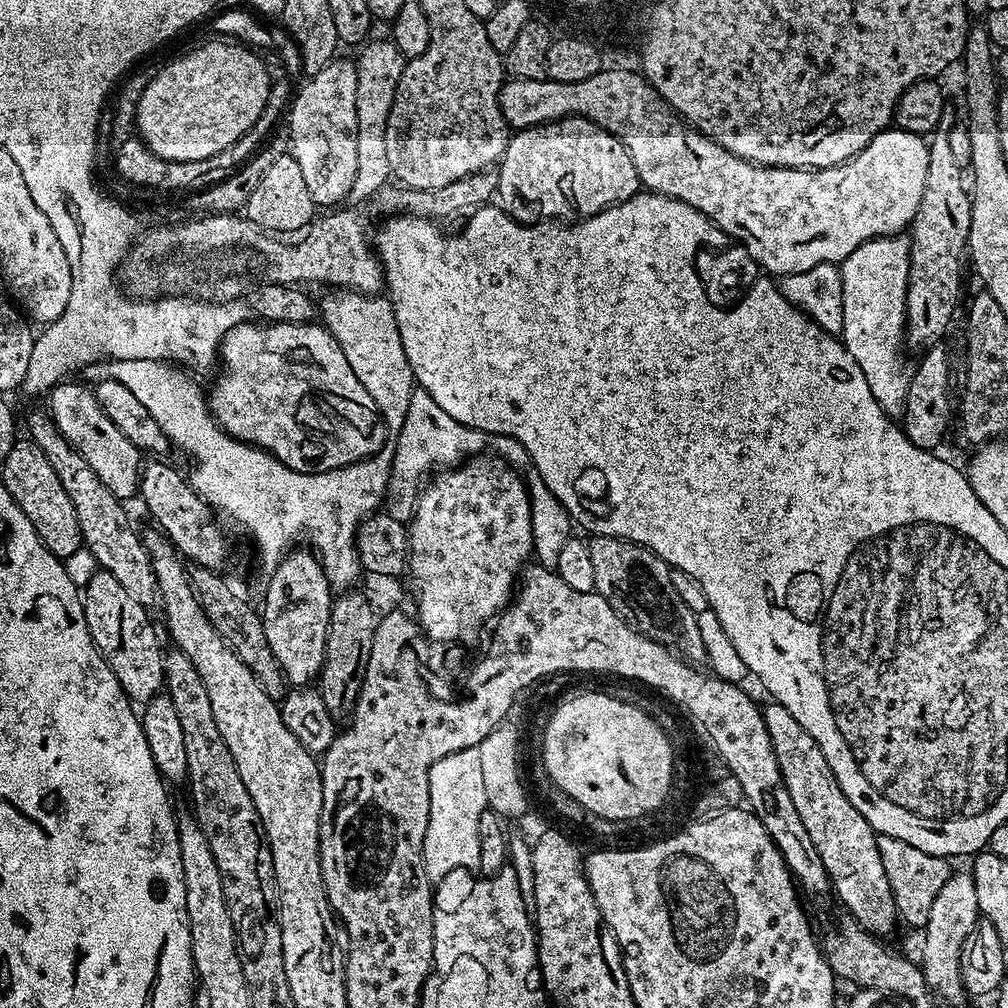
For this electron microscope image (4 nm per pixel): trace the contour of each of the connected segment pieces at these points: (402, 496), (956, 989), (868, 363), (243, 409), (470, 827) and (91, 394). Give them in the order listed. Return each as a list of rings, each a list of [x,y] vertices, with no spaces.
[[[416,386],[410,394],[410,406],[406,406],[402,430],[395,433],[394,440],[396,445],[393,446],[392,452],[390,451],[388,486],[382,508],[390,514],[390,518],[407,521],[414,510],[418,489],[425,477],[433,470],[459,465],[483,453],[487,449],[484,447],[487,446],[488,440],[490,441],[490,436],[487,432],[468,428],[462,422],[450,418],[450,414],[446,414],[446,410],[442,410],[442,406],[438,406],[438,402],[434,402],[434,398],[430,398],[430,394],[426,394],[424,388]]]
[[[953,871],[942,886],[942,890],[938,890],[938,898],[934,898],[930,918],[922,929],[924,945],[920,948],[921,957],[919,956],[929,989],[939,999],[941,996],[948,1004],[960,1004],[964,998],[966,999],[964,982],[960,973],[963,942],[981,916],[971,871]]]
[[[907,235],[880,236],[877,240],[867,240],[854,254],[850,254],[839,265],[842,274],[842,322],[845,348],[858,362],[874,398],[882,406],[886,415],[896,418],[904,411],[904,399],[908,389],[909,373],[904,372],[904,352],[902,345],[906,340],[904,311],[906,310],[906,290],[908,289],[908,271],[910,270],[910,239]]]
[[[249,322],[234,326],[224,336],[219,346],[218,371],[216,381],[212,384],[212,392],[207,393],[206,403],[212,417],[215,418],[222,431],[227,432],[234,440],[242,440],[270,453],[278,462],[282,462],[295,472],[329,472],[335,468],[348,468],[360,460],[367,460],[381,451],[380,440],[386,436],[386,428],[378,422],[378,413],[374,398],[366,394],[366,386],[358,382],[358,374],[350,370],[350,362],[346,362],[346,354],[342,354],[342,346],[328,333],[327,328],[316,322],[307,324],[270,324],[267,322]]]
[[[479,747],[446,754],[428,772],[430,822],[424,839],[424,869],[428,879],[439,882],[459,868],[479,869],[478,818],[486,810],[486,786],[482,782],[482,754]]]
[[[61,382],[51,390],[47,397],[47,399],[49,398],[48,405],[46,405],[47,411],[56,424],[56,428],[66,438],[66,442],[70,442],[70,446],[74,446],[74,450],[78,450],[78,454],[82,454],[82,458],[86,458],[86,462],[90,462],[94,474],[98,474],[98,478],[102,478],[102,482],[108,487],[110,494],[114,494],[119,500],[131,501],[131,496],[135,497],[140,490],[142,471],[140,449],[134,446],[134,442],[130,442],[130,438],[126,438],[126,434],[122,434],[122,430],[118,430],[118,426],[114,426],[114,422],[110,422],[110,418],[102,410],[102,406],[96,401],[95,391],[91,387],[83,388],[80,384],[70,383]]]

